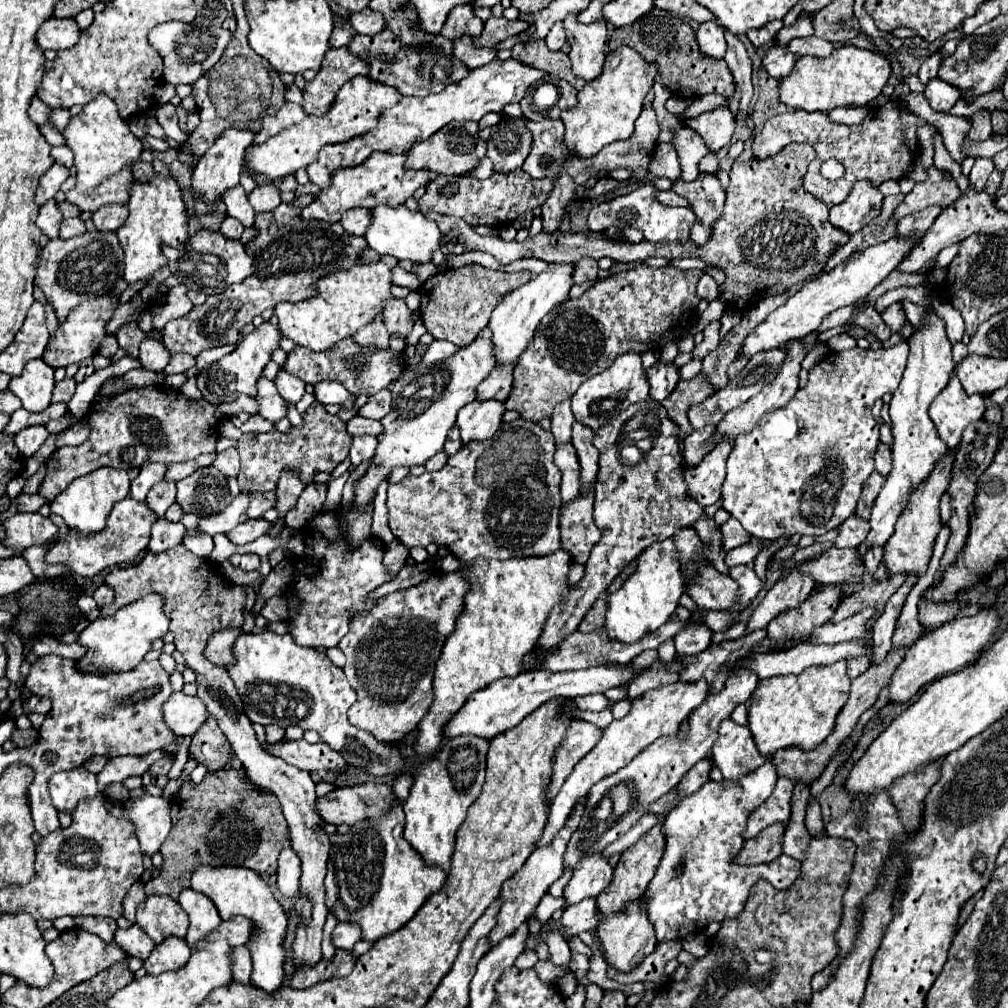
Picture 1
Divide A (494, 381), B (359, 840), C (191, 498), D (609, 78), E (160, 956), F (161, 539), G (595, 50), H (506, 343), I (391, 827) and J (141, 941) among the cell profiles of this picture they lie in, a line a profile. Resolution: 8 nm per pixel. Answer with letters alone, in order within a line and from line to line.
A
B I
C
D
E
F
G
H
J

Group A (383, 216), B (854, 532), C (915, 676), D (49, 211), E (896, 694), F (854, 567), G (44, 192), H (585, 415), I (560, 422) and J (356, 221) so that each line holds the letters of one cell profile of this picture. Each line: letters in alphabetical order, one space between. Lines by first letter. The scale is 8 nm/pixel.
A
B
C E
D
F
G
H
I
J

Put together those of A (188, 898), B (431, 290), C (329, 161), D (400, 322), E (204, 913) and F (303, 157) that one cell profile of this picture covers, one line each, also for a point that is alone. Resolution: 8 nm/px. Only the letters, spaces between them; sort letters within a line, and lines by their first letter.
A E
B
C
D
F

